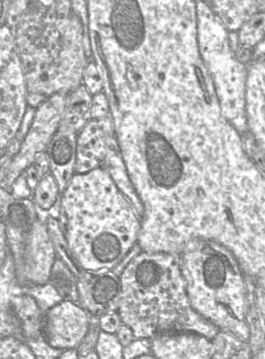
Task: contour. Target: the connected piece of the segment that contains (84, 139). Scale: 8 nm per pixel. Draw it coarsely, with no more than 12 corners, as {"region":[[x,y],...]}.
{"region":[[111,115],[78,133],[75,173],[109,173],[142,217]]}

